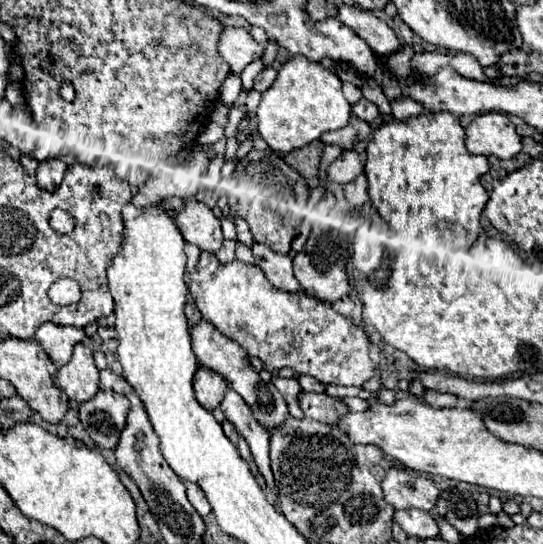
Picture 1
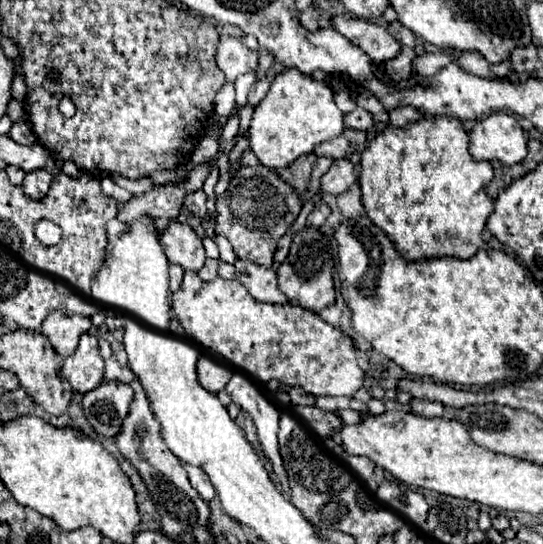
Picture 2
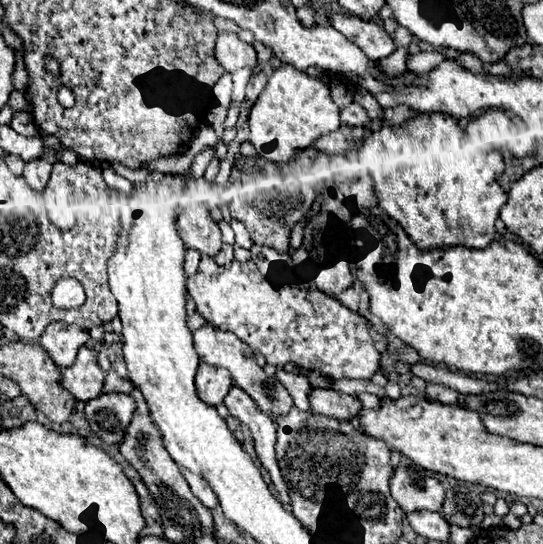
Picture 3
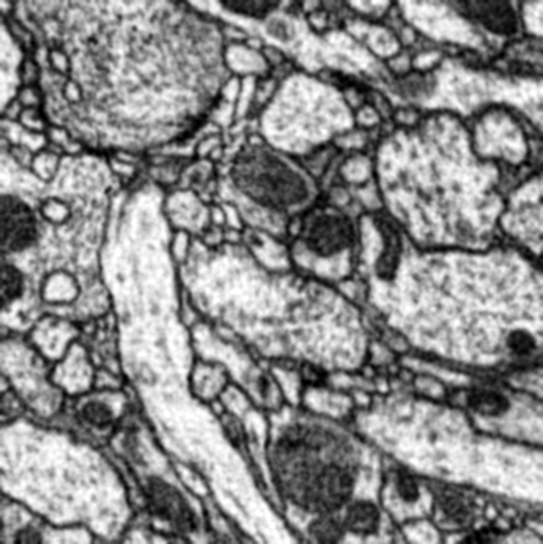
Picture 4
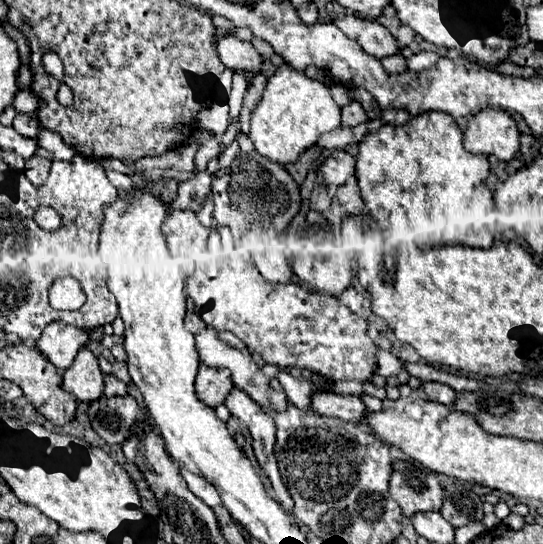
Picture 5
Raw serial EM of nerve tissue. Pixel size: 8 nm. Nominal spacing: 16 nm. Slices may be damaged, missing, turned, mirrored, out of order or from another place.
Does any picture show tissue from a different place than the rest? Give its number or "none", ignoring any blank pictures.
none

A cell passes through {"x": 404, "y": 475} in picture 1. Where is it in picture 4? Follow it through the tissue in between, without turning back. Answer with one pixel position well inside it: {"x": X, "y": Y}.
{"x": 419, "y": 504}

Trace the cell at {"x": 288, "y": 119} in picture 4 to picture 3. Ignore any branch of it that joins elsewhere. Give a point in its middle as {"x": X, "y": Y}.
{"x": 295, "y": 110}

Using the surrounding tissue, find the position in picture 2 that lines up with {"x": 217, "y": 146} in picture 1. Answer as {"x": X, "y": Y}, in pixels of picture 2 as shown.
{"x": 211, "y": 165}

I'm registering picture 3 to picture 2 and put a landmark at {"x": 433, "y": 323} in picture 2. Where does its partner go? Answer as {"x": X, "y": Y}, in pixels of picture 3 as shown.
{"x": 447, "y": 311}

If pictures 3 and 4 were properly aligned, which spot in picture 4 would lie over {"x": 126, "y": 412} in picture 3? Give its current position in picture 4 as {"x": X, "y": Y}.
{"x": 117, "y": 407}

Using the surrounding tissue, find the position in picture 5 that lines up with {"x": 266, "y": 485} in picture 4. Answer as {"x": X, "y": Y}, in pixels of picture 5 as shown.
{"x": 274, "y": 485}

